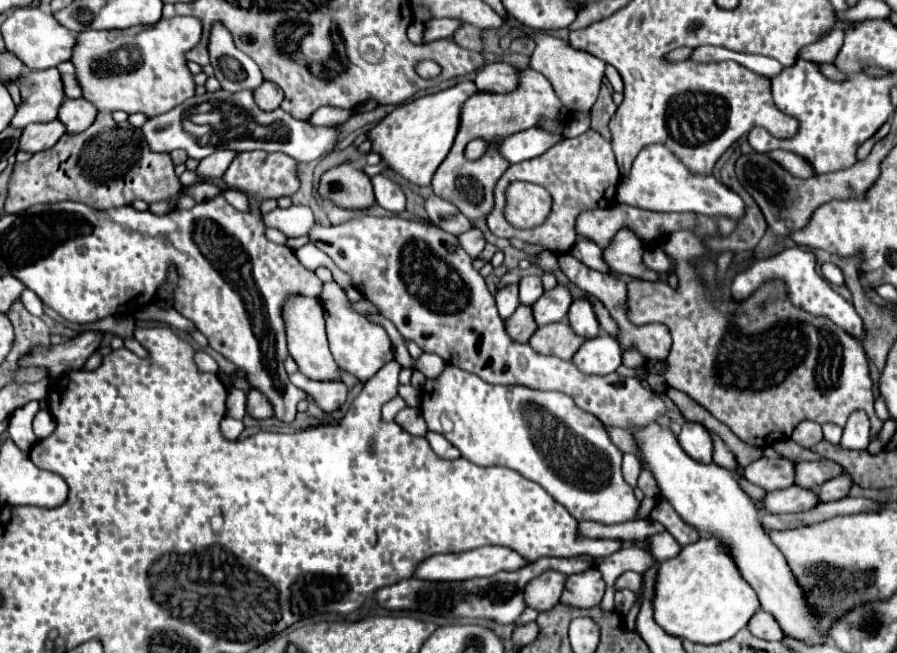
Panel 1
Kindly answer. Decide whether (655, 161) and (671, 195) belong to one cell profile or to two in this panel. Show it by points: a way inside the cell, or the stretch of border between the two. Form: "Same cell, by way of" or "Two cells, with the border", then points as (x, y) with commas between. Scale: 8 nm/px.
Same cell, by way of (664, 191)

